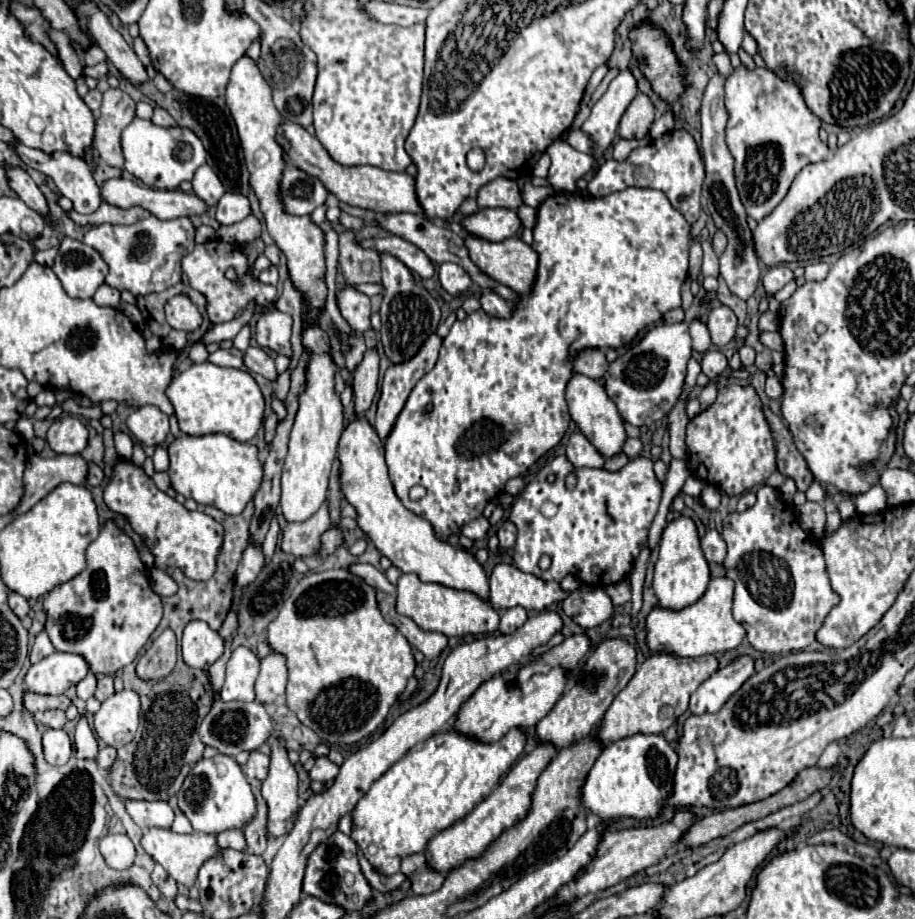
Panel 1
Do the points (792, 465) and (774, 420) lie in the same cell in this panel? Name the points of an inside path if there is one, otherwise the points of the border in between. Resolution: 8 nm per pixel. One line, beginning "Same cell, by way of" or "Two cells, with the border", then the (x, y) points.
Same cell, by way of (791, 451)

